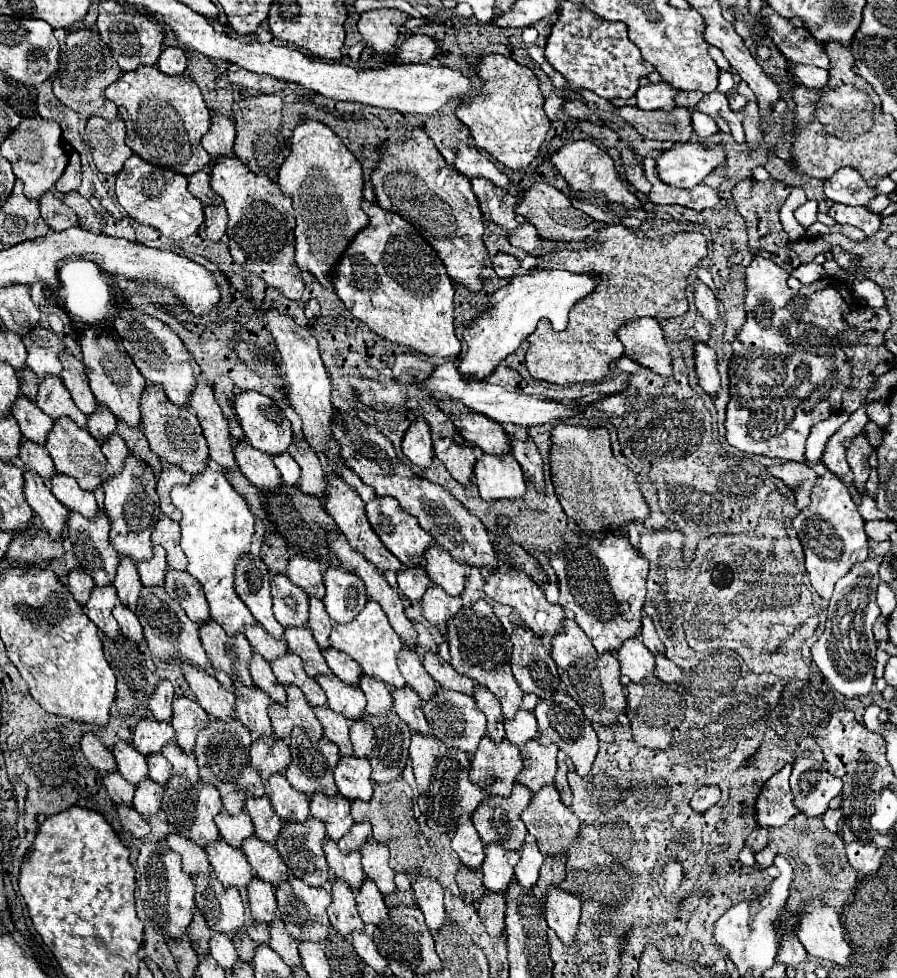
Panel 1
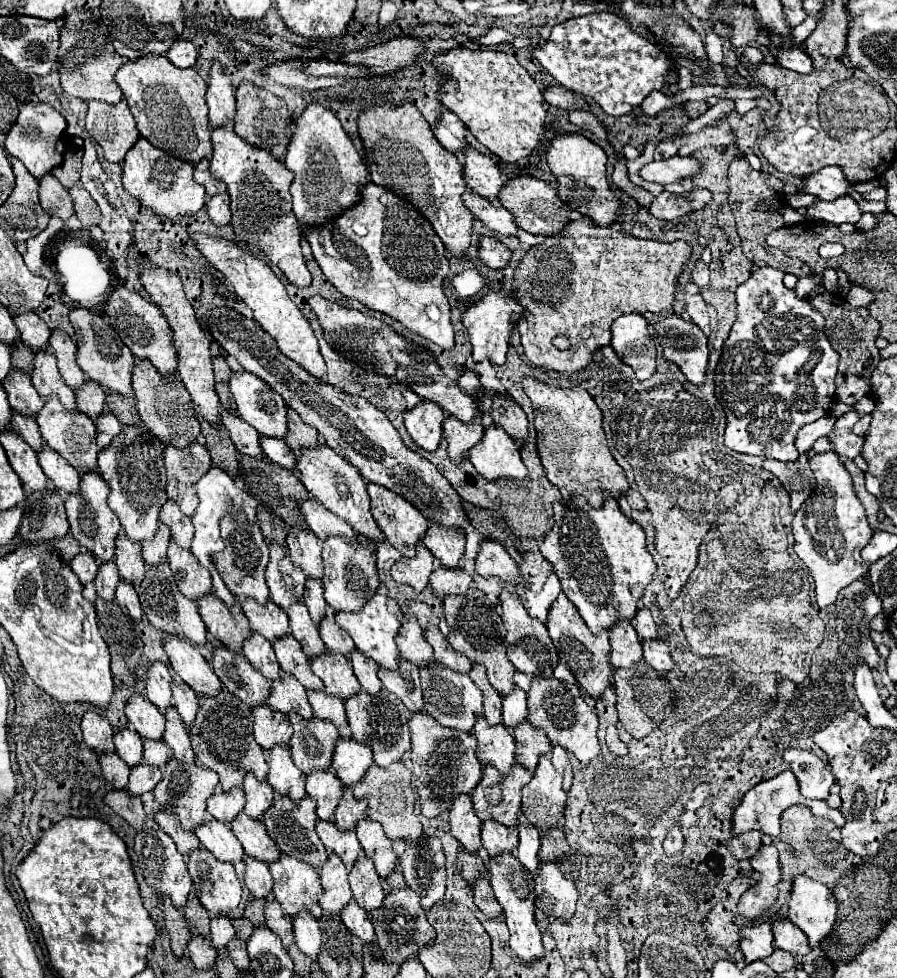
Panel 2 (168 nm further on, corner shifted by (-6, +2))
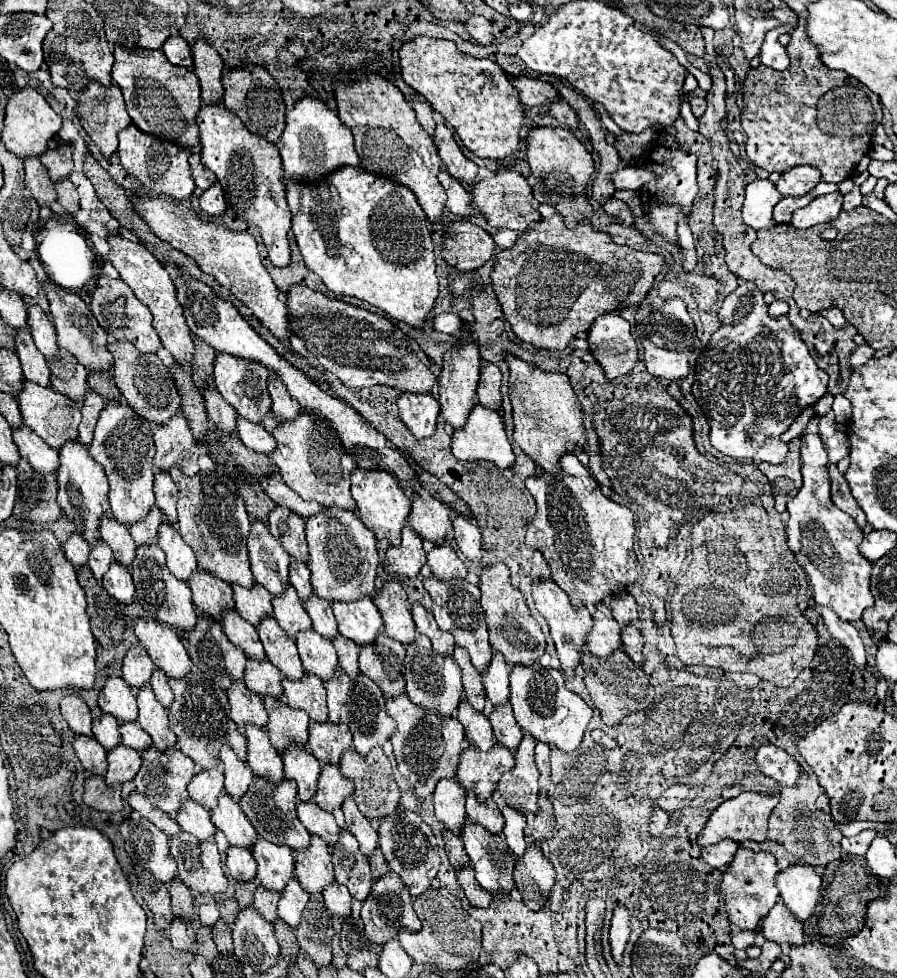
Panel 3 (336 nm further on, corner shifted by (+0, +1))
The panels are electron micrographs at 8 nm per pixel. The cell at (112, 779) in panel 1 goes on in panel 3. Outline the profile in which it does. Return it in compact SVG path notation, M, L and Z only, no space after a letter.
M76 737L74 739L74 749L76 749L76 755L82 761L86 771L90 771L94 775L104 775L108 771L106 749L100 743L96 743L96 739Z

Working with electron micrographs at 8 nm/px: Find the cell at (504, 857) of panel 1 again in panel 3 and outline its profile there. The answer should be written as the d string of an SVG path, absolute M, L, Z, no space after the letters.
M468 793L466 797L466 815L472 823L482 825L490 833L502 833L504 829L504 817L500 809L496 807L494 799L488 799L486 803L478 803L474 793Z

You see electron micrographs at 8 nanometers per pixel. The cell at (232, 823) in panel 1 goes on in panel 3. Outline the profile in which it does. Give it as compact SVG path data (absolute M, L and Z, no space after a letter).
M216 767L210 771L200 771L188 785L190 799L200 803L206 809L214 809L218 797L224 793L224 769Z

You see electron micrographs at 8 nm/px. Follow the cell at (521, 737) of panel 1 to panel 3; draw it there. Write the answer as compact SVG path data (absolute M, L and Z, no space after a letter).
M494 651L492 665L488 667L488 673L482 675L486 695L494 703L494 707L502 707L508 703L508 665L500 653Z

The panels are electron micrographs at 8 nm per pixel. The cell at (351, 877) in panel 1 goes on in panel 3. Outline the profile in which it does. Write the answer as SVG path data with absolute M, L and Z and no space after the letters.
M298 801L298 819L302 825L312 833L322 837L328 845L336 845L340 839L340 827L334 821L332 813L324 813L316 803L302 803Z

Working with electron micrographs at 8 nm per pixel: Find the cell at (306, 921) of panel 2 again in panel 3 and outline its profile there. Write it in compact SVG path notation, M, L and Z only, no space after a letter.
M292 879L288 883L286 893L282 893L282 899L278 903L278 917L282 921L286 921L292 929L296 929L300 925L302 911L306 907L308 899L310 899L310 895L304 893L304 889L300 887L300 883L296 879Z

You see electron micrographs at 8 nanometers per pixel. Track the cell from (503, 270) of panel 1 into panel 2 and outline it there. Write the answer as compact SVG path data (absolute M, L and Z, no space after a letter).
M482 236L478 242L478 258L484 262L484 266L500 270L510 260L510 250L496 238Z

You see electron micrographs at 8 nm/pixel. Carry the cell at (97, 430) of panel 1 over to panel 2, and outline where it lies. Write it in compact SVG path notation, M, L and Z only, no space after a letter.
M86 380L86 384L76 390L76 406L80 412L84 412L92 420L96 420L102 414L102 410L106 408L104 388L100 384L94 384L94 380Z

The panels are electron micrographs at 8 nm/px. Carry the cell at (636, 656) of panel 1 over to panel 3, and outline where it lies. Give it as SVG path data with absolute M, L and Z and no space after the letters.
M596 605L596 613L592 615L594 629L588 635L588 651L596 657L610 657L614 651L622 649L620 625L612 617L612 611L606 605Z

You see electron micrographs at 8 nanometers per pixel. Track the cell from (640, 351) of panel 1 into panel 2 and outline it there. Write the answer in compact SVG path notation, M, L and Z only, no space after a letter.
M622 314L610 326L610 346L618 358L628 364L638 380L646 380L656 372L656 346L648 336L646 318L642 314Z

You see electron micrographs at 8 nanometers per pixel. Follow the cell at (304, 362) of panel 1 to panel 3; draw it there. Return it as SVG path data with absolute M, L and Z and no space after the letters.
M136 197L132 199L138 215L150 225L150 229L164 241L168 241L174 249L190 255L204 273L210 273L222 287L230 289L244 305L248 305L254 317L286 347L290 347L290 325L288 325L288 305L280 299L280 291L268 275L266 267L260 261L256 241L252 235L244 231L228 231L222 225L202 221L186 203L176 203L172 199L148 199Z

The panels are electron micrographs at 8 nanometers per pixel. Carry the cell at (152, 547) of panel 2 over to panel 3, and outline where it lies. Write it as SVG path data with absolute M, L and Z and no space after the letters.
M152 507L152 513L144 521L132 525L130 535L132 535L134 543L136 545L152 545L158 537L158 527L162 525L162 521L164 521L162 513L156 507Z

